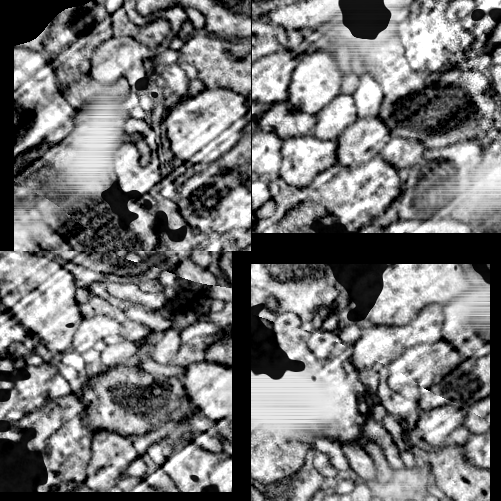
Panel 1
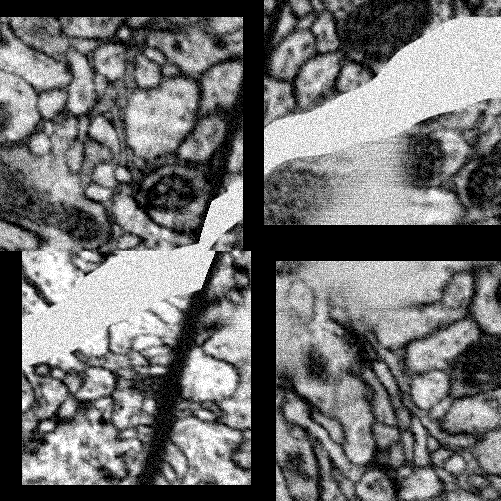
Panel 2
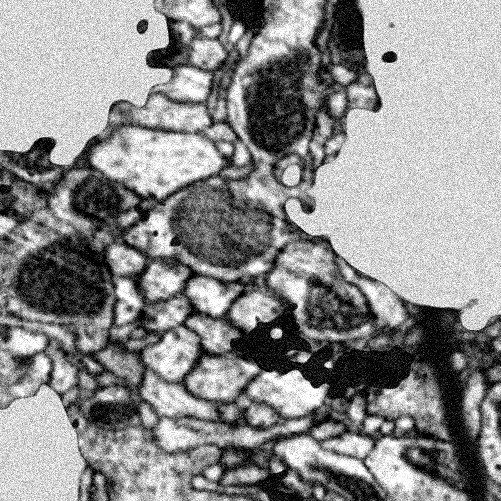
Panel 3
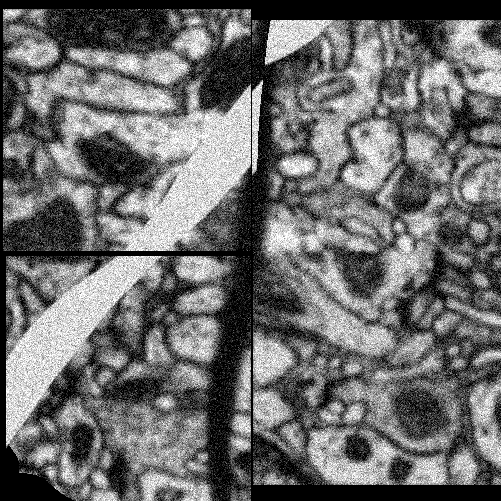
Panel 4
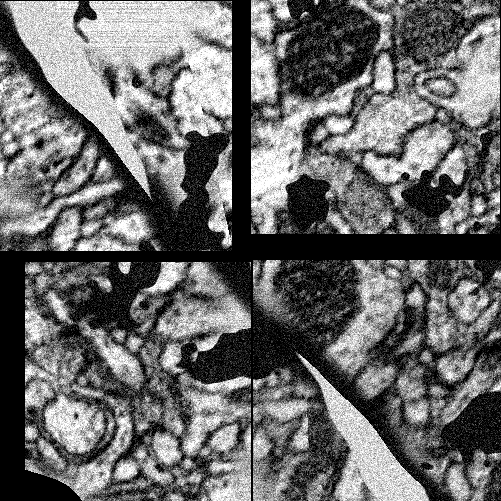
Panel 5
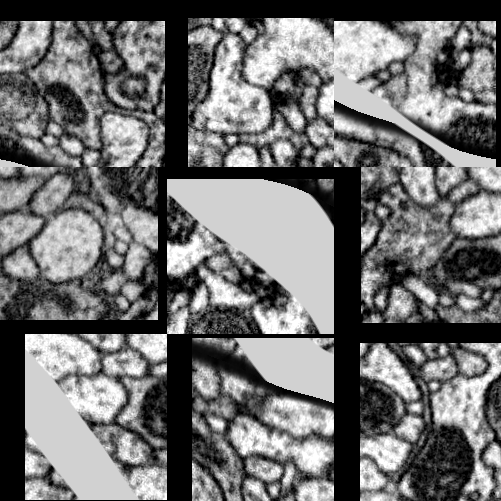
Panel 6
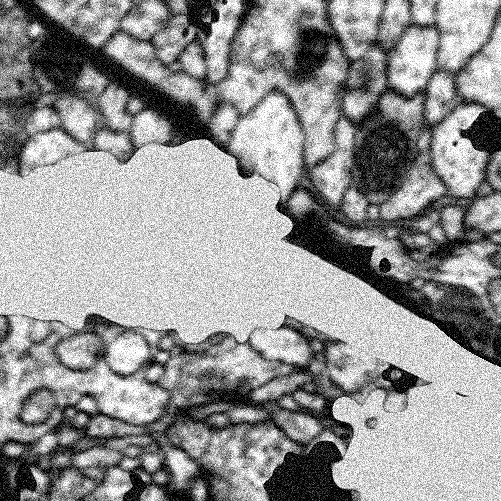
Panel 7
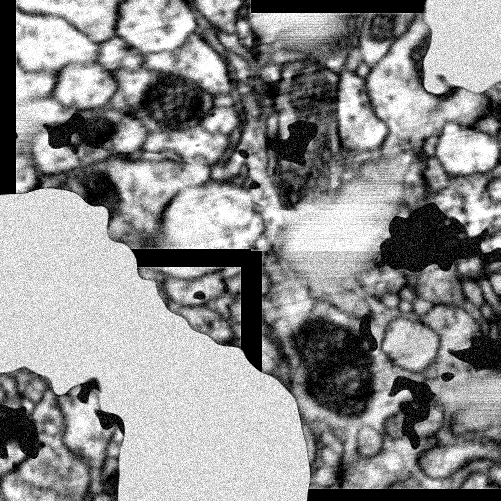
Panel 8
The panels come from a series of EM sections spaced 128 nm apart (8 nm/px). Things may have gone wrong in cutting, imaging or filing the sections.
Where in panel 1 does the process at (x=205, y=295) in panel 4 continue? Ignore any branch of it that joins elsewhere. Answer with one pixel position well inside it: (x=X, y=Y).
(x=332, y=119)

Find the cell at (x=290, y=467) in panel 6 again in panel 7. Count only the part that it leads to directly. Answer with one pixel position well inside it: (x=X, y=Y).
(x=220, y=126)

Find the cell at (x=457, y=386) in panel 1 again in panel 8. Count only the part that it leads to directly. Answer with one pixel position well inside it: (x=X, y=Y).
(x=164, y=102)

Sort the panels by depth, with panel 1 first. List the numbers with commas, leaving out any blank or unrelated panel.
1, 2, 3, 4, 5, 6, 7, 8

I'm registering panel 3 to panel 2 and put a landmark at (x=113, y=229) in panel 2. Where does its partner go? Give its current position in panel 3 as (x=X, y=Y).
(x=396, y=311)

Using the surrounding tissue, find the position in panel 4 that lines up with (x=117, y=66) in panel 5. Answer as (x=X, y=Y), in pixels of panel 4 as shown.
(x=18, y=143)

